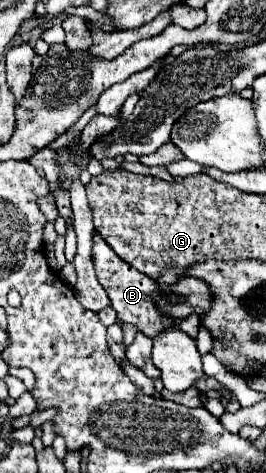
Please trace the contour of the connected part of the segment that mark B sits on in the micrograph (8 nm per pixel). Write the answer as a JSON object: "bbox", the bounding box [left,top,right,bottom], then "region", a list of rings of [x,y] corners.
{"bbox":[92,232,176,338],"region":[[[94,232],[94,240],[92,240],[92,264],[96,270],[96,278],[102,284],[102,288],[106,290],[108,298],[112,300],[112,308],[116,310],[120,322],[130,322],[130,324],[138,326],[138,330],[142,334],[146,334],[148,338],[154,338],[162,330],[176,324],[172,318],[164,318],[154,306],[154,298],[158,296],[156,282],[152,278],[146,278],[142,272],[134,270],[130,264],[122,262],[114,254],[114,250],[110,250],[110,246],[102,240],[102,236],[98,232]]]}

